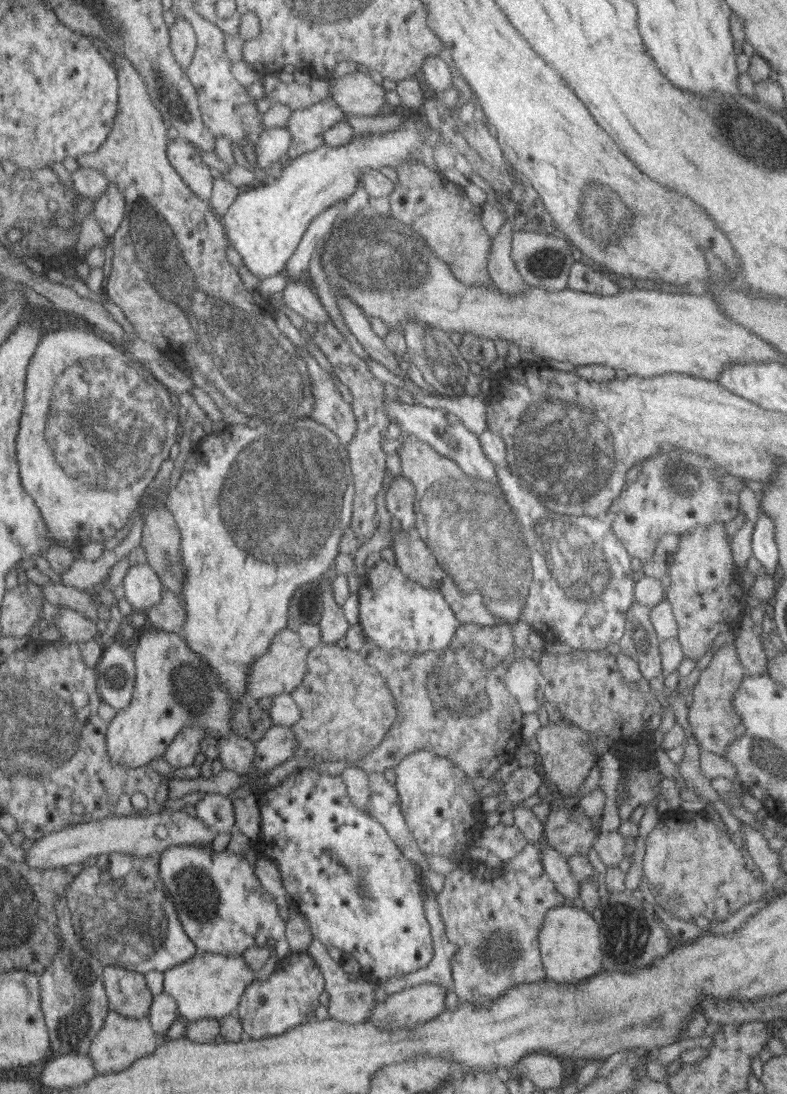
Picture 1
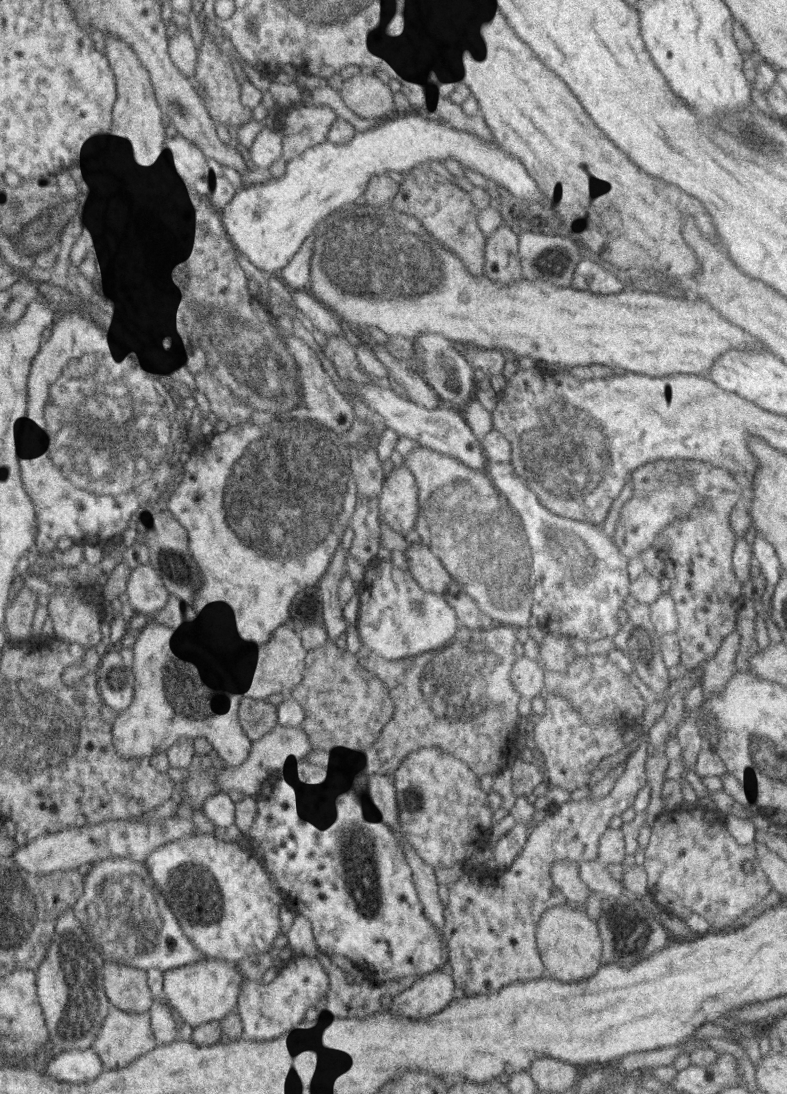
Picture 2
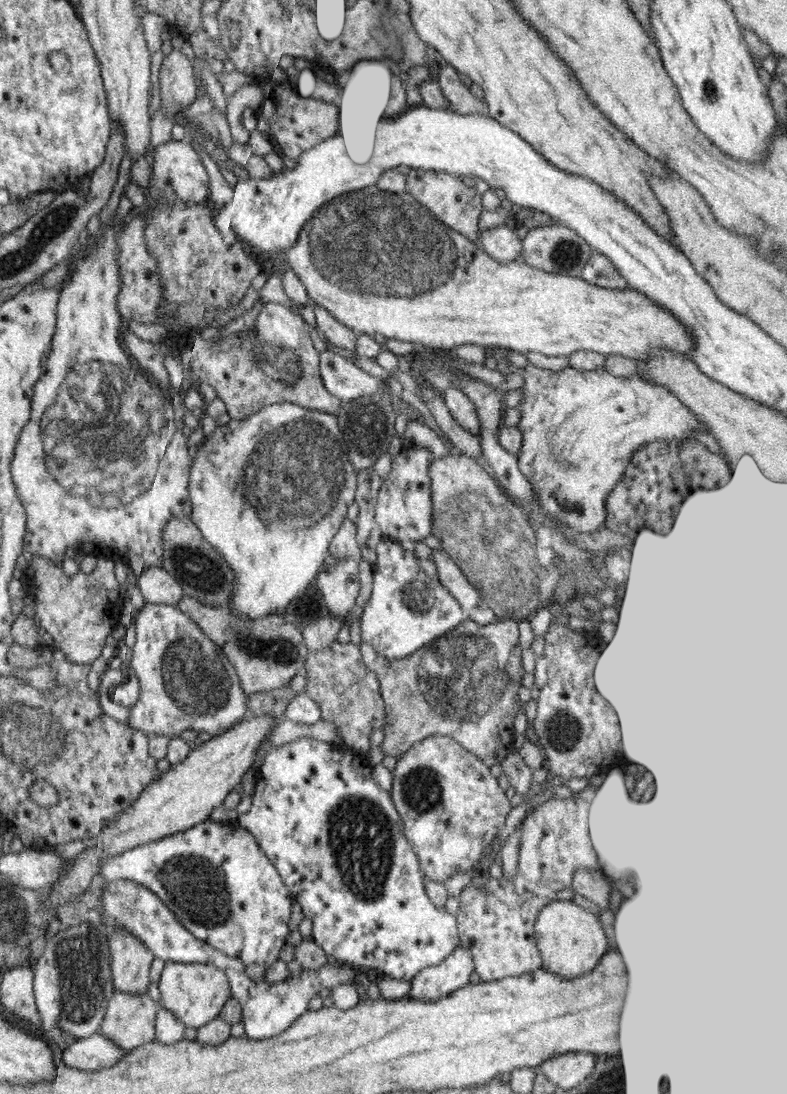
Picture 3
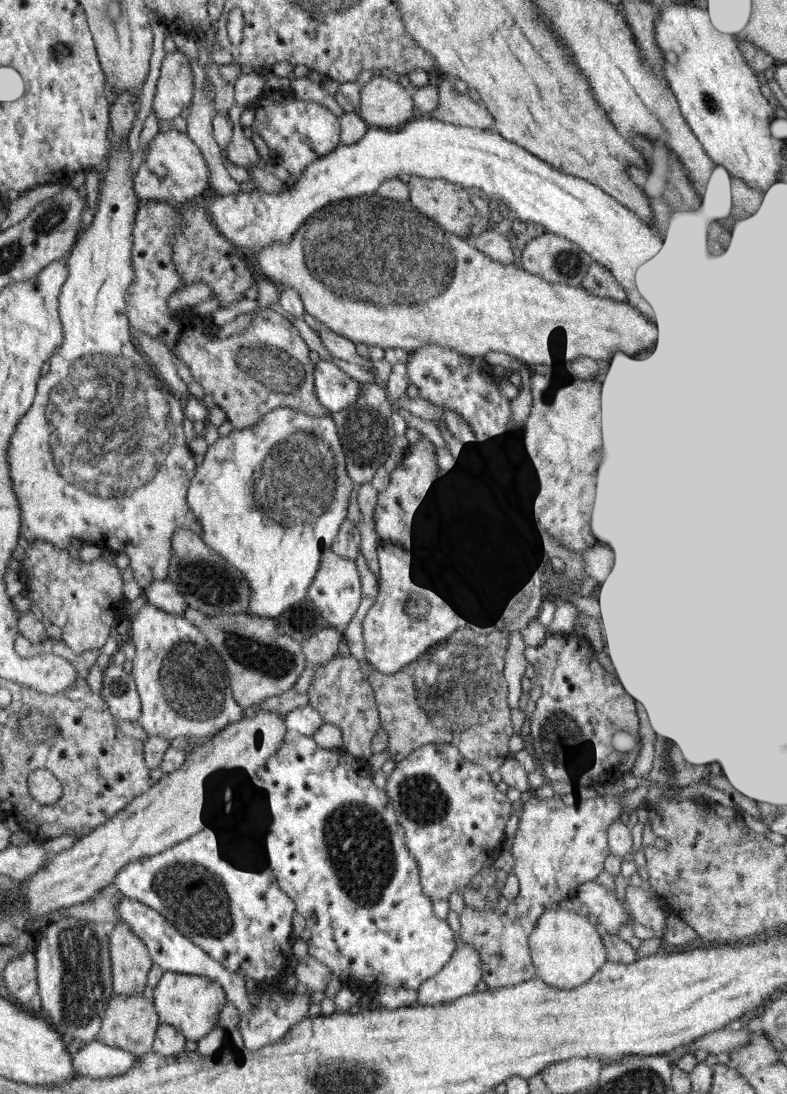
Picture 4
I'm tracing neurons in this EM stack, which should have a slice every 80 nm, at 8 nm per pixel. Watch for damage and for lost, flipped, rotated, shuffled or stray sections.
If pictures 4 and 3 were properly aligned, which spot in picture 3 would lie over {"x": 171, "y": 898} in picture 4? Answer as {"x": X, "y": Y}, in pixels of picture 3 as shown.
{"x": 173, "y": 890}

